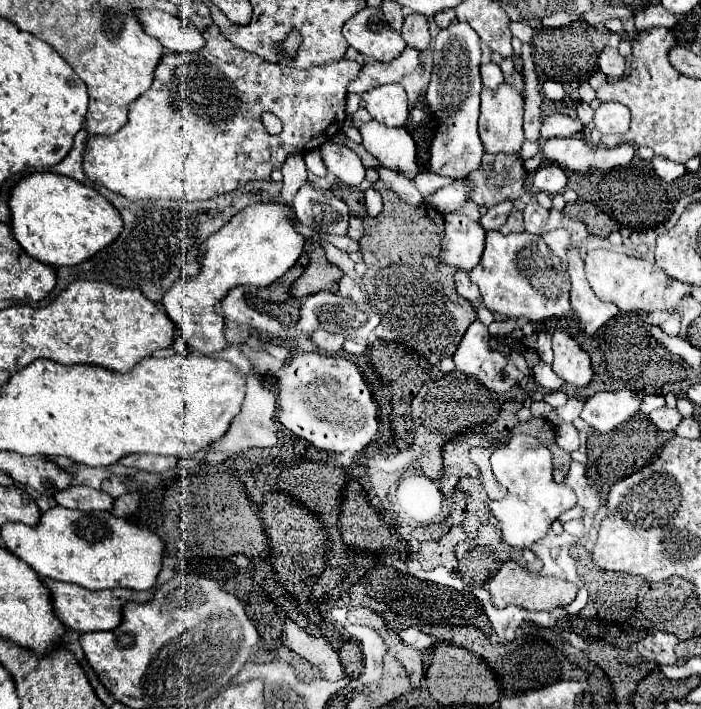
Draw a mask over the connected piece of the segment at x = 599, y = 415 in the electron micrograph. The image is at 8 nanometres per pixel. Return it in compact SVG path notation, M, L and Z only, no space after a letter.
M621 389L615 393L595 393L587 399L581 419L595 431L605 434L629 421L641 407L643 391Z

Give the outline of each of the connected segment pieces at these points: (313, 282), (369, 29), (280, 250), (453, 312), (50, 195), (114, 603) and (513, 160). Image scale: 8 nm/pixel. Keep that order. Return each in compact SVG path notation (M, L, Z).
M309 241L307 245L309 253L309 265L305 267L303 275L293 283L291 287L291 297L307 297L311 293L319 291L331 291L337 293L337 283L343 277L341 269L331 265L319 245Z
M373 7L353 15L343 27L343 37L353 49L375 61L391 61L405 49L401 33L391 29L381 9Z
M265 203L247 205L241 213L233 215L231 221L213 233L199 249L199 263L203 265L199 277L177 281L163 297L167 315L177 323L179 335L185 339L189 349L203 355L225 349L223 317L215 313L215 305L225 293L237 285L259 285L265 287L279 279L287 269L295 265L303 253L307 237L295 229L295 211L289 205L283 209L265 209Z
M383 181L373 185L383 197L383 211L377 217L365 217L365 233L359 239L359 247L367 265L363 277L369 293L369 307L379 315L379 325L373 329L373 343L369 347L413 347L417 355L425 355L429 363L453 363L453 353L467 327L475 321L475 311L467 299L463 299L453 285L453 267L439 265L435 273L429 273L423 265L425 257L437 259L441 253L443 239L443 217L429 205L407 207Z
M41 171L23 177L9 191L11 233L27 255L47 265L75 265L107 247L123 229L121 215L93 187Z
M43 579L43 585L51 593L53 611L57 619L61 619L61 623L65 623L71 631L79 631L79 633L115 629L121 623L121 609L127 601L147 601L153 595L153 589L145 593L137 593L135 597L125 597L125 591L85 591L85 587L77 587L53 579Z
M485 153L481 167L469 175L469 179L475 183L471 201L487 207L493 207L507 199L515 201L525 191L525 175L527 173L519 155L509 157L503 153Z

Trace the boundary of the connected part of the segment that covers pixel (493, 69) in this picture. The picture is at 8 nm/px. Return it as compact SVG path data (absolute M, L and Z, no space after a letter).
M485 63L481 67L481 79L483 79L483 87L487 89L497 89L505 83L505 75L497 63Z

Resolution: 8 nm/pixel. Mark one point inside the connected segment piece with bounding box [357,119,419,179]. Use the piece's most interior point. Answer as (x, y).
(393, 146)

